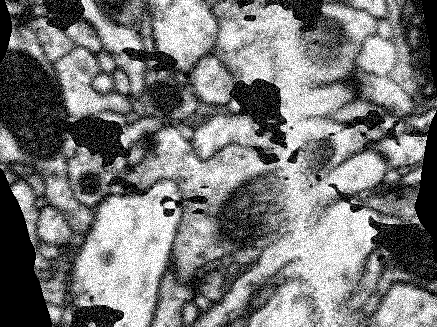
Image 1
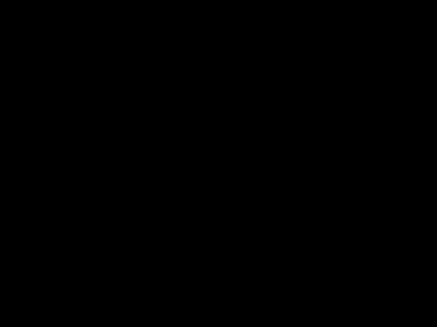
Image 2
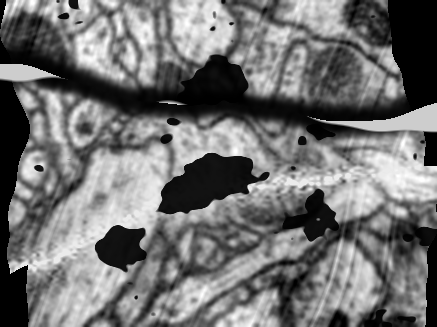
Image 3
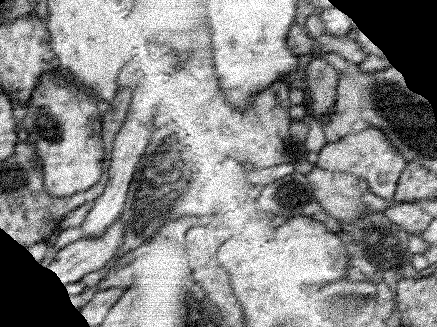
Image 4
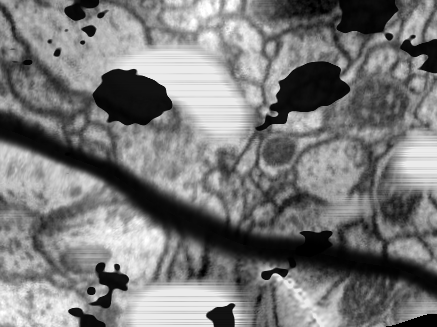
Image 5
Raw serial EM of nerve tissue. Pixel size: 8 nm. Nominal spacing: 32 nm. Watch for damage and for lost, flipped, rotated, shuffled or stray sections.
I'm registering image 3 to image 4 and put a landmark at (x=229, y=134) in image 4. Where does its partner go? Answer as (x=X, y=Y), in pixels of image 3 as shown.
(x=188, y=141)

